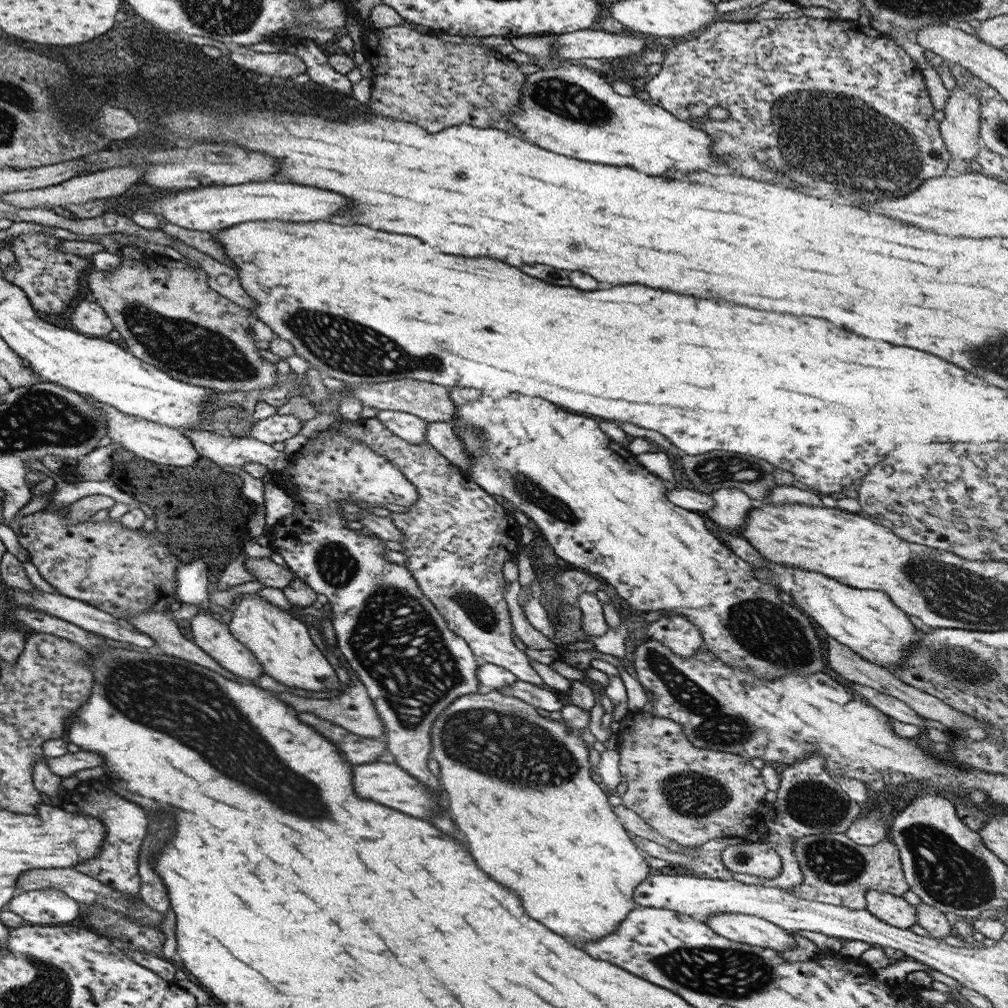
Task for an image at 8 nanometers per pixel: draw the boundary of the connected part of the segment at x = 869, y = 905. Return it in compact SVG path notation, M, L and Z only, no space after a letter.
M884 891L866 892L866 909L874 917L898 929L910 929L918 922L916 907L902 897Z

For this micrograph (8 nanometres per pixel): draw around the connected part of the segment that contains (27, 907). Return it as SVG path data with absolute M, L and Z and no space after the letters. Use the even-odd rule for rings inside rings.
M42 888L34 892L24 892L22 896L16 896L8 902L8 911L15 912L24 921L32 925L68 925L80 918L80 906L78 901L70 898L66 893L54 888Z

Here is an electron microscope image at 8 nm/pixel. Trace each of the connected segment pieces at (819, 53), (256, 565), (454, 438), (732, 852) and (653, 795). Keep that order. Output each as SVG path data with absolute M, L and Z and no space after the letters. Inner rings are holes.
M806 15L796 19L777 18L762 21L716 20L707 29L702 30L698 38L672 47L661 62L660 72L647 79L645 91L650 95L650 103L660 106L676 118L687 123L696 120L697 129L704 130L712 138L714 142L712 154L718 156L729 167L727 172L758 182L782 184L793 190L798 188L802 194L818 198L838 190L838 192L844 192L844 198L848 204L864 209L868 202L880 202L886 198L905 196L908 192L916 190L924 180L947 174L946 170L951 159L950 152L940 134L939 122L933 116L935 109L924 84L921 70L904 49L896 45L889 36L883 35L872 26L860 25L858 21L817 19ZM714 107L726 110L728 119L722 121L712 119L709 112L710 108Z
M246 558L246 571L253 580L260 581L266 587L284 589L295 580L292 570L276 564L270 558Z
M426 422L426 440L447 461L453 466L462 469L468 474L473 466L471 454L467 454L465 444L460 441L460 437L454 433L452 424L448 422Z
M749 842L724 848L719 852L722 864L731 873L746 873L762 879L774 879L782 871L782 858L766 842Z
M631 713L619 721L620 729L616 735L618 752L620 754L619 770L623 776L623 780L628 784L628 789L621 795L623 805L636 812L636 814L639 814L657 833L684 846L700 847L704 842L708 842L708 840L712 840L713 838L722 838L725 836L745 838L747 835L755 832L756 826L763 817L763 815L756 810L758 810L758 806L762 804L764 798L766 798L766 792L768 792L762 774L760 773L761 770L755 768L750 760L736 756L736 754L718 752L718 750L706 750L706 748L696 748L696 746L692 746L692 742L683 736L683 731L681 730L681 726L678 725L678 722L668 720L668 718L660 718L654 714L654 716L652 716L652 724L650 724L648 718L650 718L650 716Z

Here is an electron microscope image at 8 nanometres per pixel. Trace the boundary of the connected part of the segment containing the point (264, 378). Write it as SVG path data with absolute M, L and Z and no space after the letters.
M121 251L120 268L102 272L94 268L87 276L88 288L112 321L116 332L126 341L126 348L142 362L148 362L168 376L204 386L219 392L249 391L273 387L278 382L276 365L264 359L256 347L256 336L248 322L251 312L220 295L208 285L208 275L202 268L150 253L145 258L126 258Z

